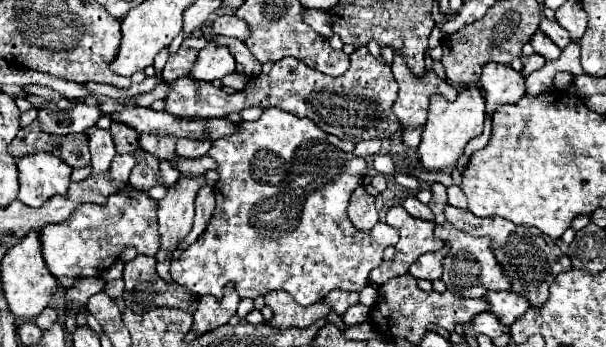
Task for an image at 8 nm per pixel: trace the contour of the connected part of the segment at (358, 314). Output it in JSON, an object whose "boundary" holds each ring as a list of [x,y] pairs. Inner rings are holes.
{"boundary":[[[355,304],[355,306],[351,306],[351,308],[349,308],[349,310],[343,314],[343,322],[345,322],[345,326],[363,324],[365,320],[369,320],[371,310],[373,310],[373,308],[363,306],[363,304]]]}

